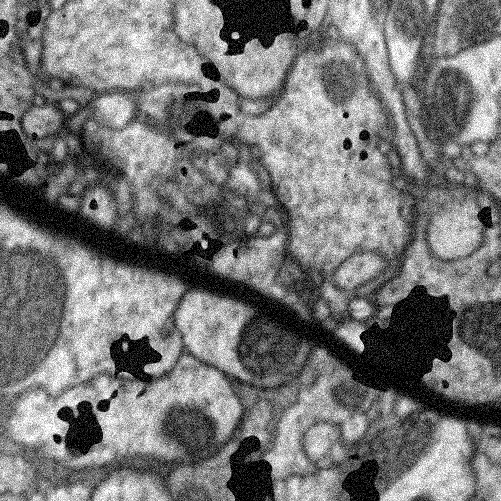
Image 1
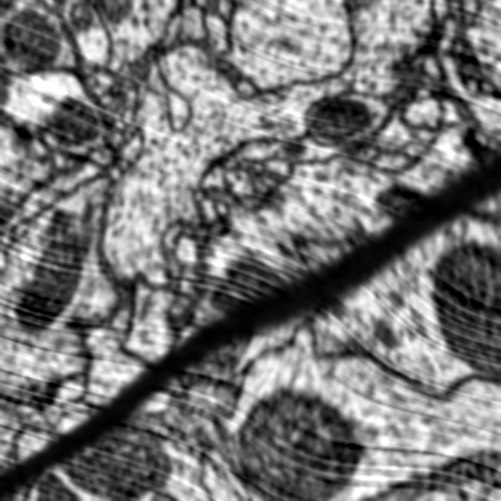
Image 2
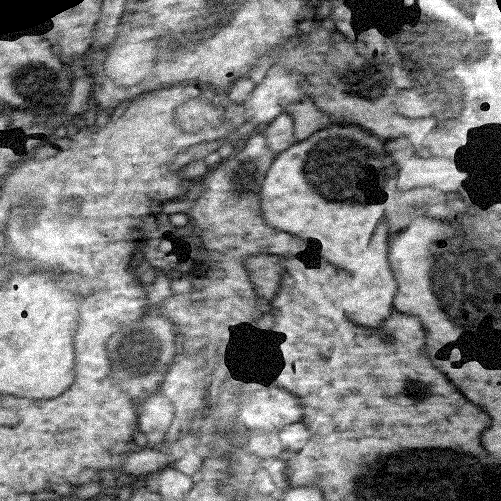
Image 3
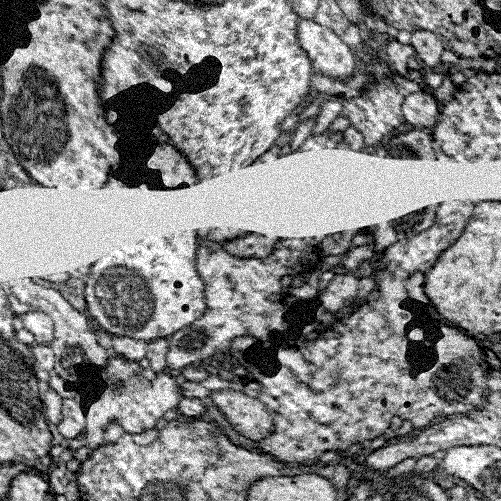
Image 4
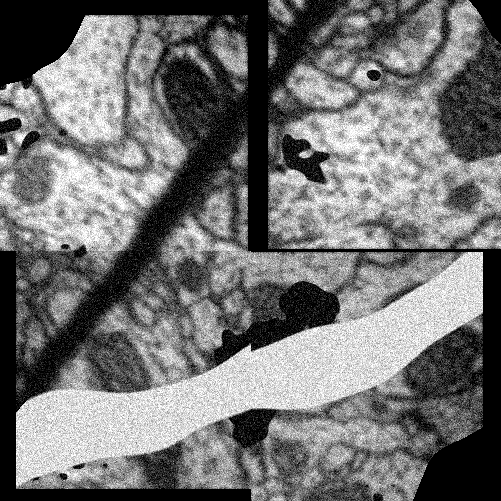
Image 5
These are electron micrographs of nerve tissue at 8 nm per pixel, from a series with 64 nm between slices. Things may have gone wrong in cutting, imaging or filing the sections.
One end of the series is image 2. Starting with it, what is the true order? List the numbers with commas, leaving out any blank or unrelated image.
2, 3, 5, 4, 1

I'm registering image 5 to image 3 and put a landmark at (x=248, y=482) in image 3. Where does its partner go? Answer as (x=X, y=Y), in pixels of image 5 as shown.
(x=338, y=15)

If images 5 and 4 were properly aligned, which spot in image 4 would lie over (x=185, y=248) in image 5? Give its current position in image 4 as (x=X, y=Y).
(x=239, y=290)

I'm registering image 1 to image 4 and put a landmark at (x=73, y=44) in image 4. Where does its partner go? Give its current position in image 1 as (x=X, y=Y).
(x=128, y=402)

